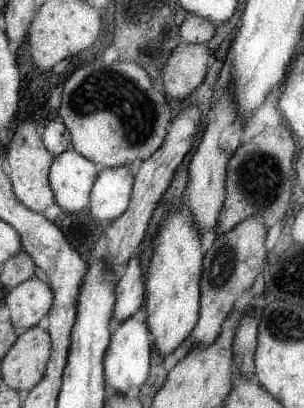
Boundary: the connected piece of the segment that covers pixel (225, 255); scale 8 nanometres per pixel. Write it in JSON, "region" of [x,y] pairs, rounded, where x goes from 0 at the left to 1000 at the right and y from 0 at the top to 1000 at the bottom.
{"region":[[[822,529],[789,544],[763,564],[714,576],[711,588],[668,635],[664,676],[664,760],[655,792],[632,811],[625,828],[602,846],[599,863],[622,860],[628,848],[691,848],[730,819],[734,792],[757,772],[757,760],[783,725],[796,725],[816,706],[829,706],[836,681],[868,657],[882,637],[882,608],[868,618],[868,583],[875,583],[875,549],[862,529]]]}

